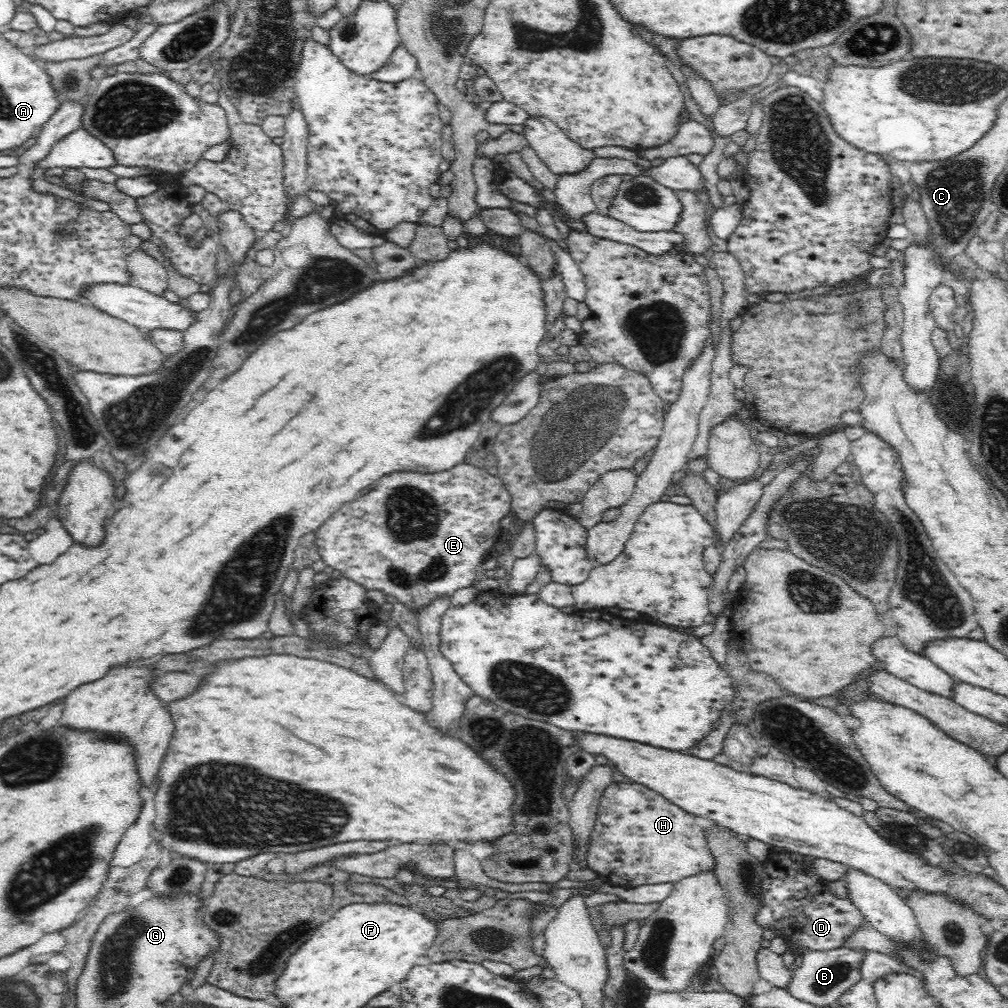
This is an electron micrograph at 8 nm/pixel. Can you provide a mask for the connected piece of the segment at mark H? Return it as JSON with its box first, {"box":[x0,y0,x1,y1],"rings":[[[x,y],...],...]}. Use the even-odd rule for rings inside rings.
{"box":[586,782,715,887],"rings":[[[614,782],[605,789],[596,808],[594,829],[586,846],[586,866],[598,876],[609,877],[613,884],[634,887],[642,884],[675,883],[681,878],[710,871],[715,867],[714,855],[704,839],[704,831],[696,822],[697,817],[646,786]]]}

